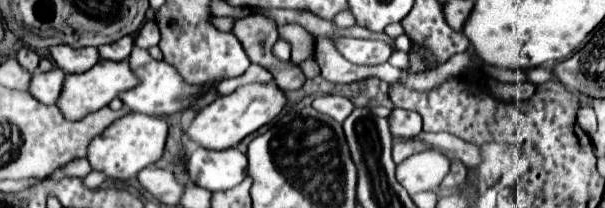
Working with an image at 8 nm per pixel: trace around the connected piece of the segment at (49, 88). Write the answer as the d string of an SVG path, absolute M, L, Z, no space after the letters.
M53 68L41 74L37 72L29 82L29 94L43 104L55 104L63 88L63 78L65 78L65 72L61 68Z

